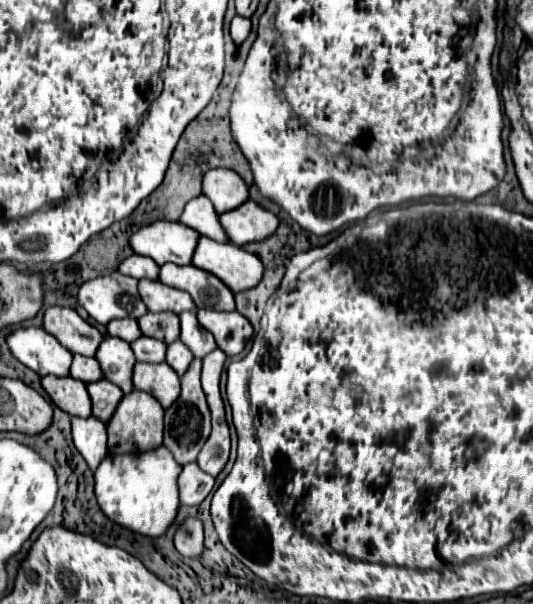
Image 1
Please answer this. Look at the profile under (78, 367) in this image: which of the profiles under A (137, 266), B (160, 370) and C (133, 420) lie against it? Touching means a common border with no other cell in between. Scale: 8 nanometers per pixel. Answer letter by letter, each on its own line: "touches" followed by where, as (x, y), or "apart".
A: apart
B: apart
C: apart

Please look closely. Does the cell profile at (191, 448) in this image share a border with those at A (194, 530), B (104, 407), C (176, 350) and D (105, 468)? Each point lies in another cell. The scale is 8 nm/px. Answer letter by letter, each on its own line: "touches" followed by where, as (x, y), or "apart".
A: apart
B: apart
C: touches (187, 368)
D: touches (172, 454)

